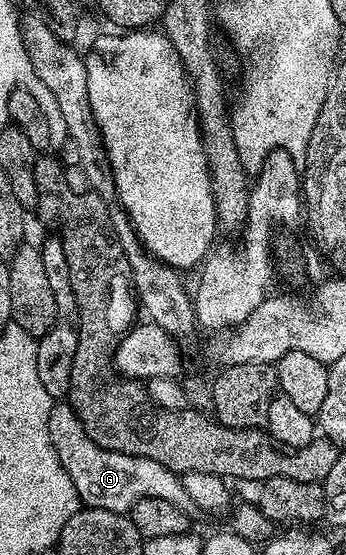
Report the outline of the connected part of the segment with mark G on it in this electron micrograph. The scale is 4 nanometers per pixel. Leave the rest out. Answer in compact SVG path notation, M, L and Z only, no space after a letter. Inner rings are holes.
M68 403L54 404L49 416L49 434L59 455L59 463L67 471L71 483L75 483L82 506L128 514L139 499L150 497L167 499L167 503L175 503L175 507L186 511L194 508L193 500L187 491L183 491L178 474L163 467L163 463L155 463L155 459L143 459L97 445L89 438L83 423L77 418L77 412Z

